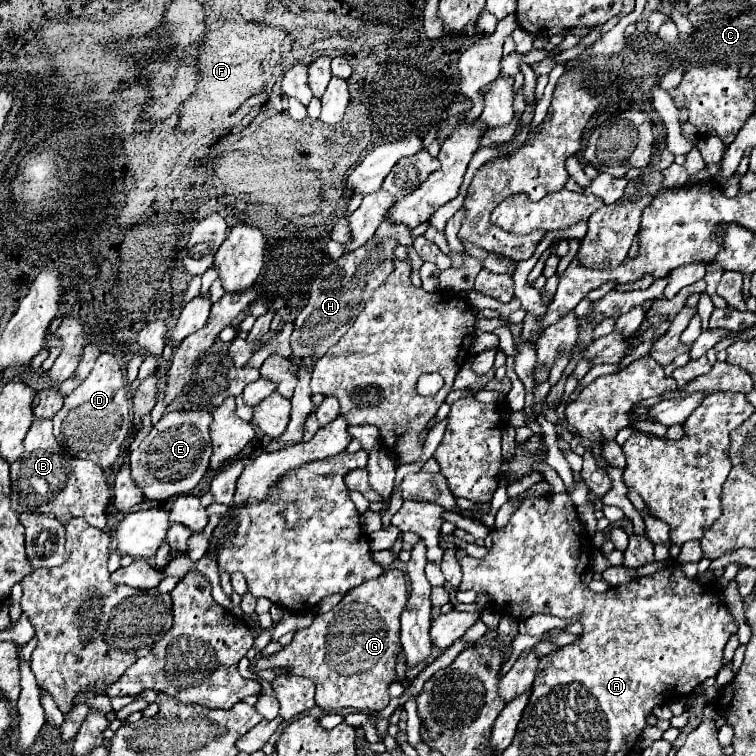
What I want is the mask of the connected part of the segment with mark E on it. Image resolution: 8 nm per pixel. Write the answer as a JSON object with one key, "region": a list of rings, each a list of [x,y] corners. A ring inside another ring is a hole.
{"region":[[[208,408],[166,412],[158,424],[152,426],[142,444],[130,452],[132,480],[144,492],[146,500],[168,500],[170,496],[188,494],[202,480],[212,454],[208,432],[210,422],[212,412],[208,412]]]}

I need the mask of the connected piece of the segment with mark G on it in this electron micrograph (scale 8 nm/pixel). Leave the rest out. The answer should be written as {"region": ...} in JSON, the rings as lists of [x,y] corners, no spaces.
{"region":[[[388,568],[378,578],[366,580],[352,588],[344,598],[326,614],[318,614],[312,626],[294,634],[294,640],[276,654],[256,658],[256,670],[270,670],[276,674],[294,674],[310,678],[316,684],[316,704],[322,710],[356,708],[364,712],[378,712],[388,706],[388,684],[396,676],[396,656],[400,654],[400,614],[408,600],[406,576],[398,568]]]}

